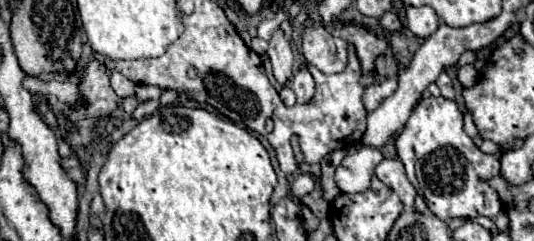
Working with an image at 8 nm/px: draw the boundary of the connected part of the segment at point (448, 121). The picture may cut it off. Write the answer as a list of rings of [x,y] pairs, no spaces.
[[[424,97],[400,131],[396,149],[416,193],[422,195],[428,209],[440,219],[474,219],[478,215],[494,219],[502,211],[498,193],[488,185],[488,181],[500,173],[500,157],[482,153],[464,133],[462,113],[454,101],[444,97]]]

